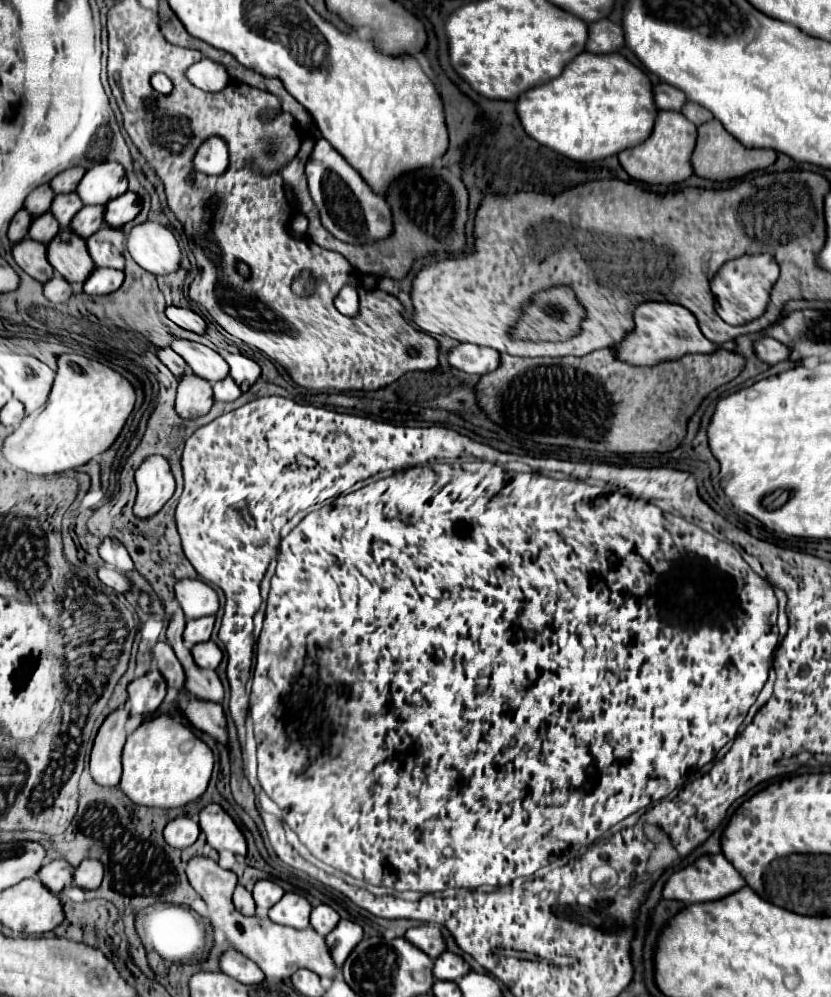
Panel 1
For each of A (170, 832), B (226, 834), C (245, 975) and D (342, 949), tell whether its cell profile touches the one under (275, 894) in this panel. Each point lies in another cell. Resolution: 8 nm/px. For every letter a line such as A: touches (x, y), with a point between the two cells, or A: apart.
A: apart
B: apart
C: apart
D: apart

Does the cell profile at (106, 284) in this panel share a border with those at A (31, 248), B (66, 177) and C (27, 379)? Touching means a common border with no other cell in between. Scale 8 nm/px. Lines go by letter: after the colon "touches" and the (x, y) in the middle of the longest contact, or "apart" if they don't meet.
A: apart
B: apart
C: apart

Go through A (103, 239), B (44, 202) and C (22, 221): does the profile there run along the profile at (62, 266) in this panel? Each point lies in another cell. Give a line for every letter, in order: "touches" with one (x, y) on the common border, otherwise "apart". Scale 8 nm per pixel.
A: touches (89, 253)
B: apart
C: apart

